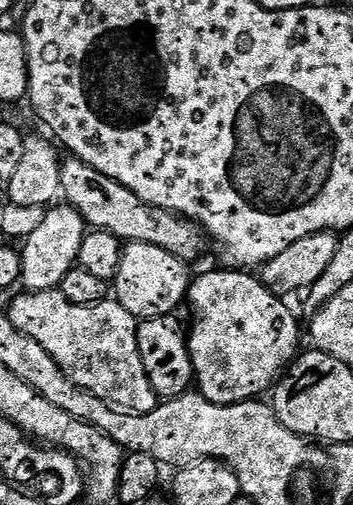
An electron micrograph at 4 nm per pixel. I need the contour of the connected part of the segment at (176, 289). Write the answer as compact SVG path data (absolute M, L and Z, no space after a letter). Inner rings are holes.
M144 242L129 243L123 248L120 269L117 271L117 277L114 280L114 295L116 301L122 308L128 310L138 319L151 319L173 314L181 302L185 302L189 294L190 284L192 282L192 273L188 271L189 264L166 249L156 245L148 245Z

